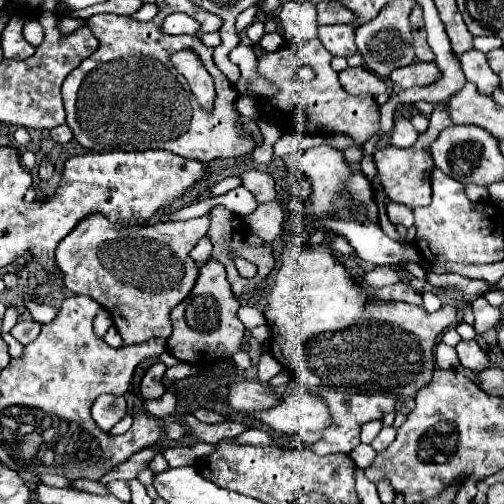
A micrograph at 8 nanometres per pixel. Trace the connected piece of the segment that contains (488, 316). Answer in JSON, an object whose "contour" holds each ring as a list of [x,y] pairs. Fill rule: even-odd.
{"contour":[[[486,299],[474,301],[472,303],[472,313],[476,317],[476,321],[474,321],[476,333],[484,333],[486,329],[496,327],[500,323],[500,319],[502,319],[502,311],[498,307],[492,307]]]}

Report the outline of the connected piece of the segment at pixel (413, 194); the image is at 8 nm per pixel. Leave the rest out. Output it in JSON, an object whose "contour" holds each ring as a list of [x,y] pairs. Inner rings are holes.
{"contour":[[[436,109],[430,117],[430,127],[426,133],[422,133],[418,137],[418,141],[412,147],[406,149],[398,149],[398,147],[388,147],[388,149],[380,149],[374,153],[374,161],[376,161],[376,169],[380,175],[380,183],[384,187],[384,193],[394,201],[394,203],[402,203],[406,207],[420,207],[420,205],[428,205],[430,203],[430,173],[434,171],[434,161],[430,157],[430,143],[436,141],[438,133],[448,127],[452,121],[446,115],[444,109]]]}

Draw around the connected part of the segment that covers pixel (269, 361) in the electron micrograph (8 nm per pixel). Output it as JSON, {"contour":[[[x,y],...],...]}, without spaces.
{"contour":[[[266,353],[261,355],[258,362],[258,377],[260,380],[268,382],[282,369],[282,365],[270,353]]]}

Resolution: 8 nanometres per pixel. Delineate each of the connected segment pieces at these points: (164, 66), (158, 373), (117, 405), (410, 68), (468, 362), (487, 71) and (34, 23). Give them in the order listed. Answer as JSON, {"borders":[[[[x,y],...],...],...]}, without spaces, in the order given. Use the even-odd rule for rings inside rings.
{"borders":[[[[158,13],[148,23],[118,15],[94,15],[88,19],[100,47],[82,61],[62,85],[66,119],[74,139],[92,151],[166,149],[198,161],[250,153],[256,143],[244,137],[236,127],[238,113],[234,101],[238,91],[216,69],[212,61],[214,49],[190,35],[164,33],[162,21],[164,13]],[[180,49],[194,51],[206,71],[212,73],[216,85],[212,113],[204,113],[204,109],[198,107],[198,99],[190,93],[184,77],[164,77],[164,73],[174,73],[170,57]]],[[[160,361],[160,363],[152,365],[152,367],[144,373],[142,383],[140,383],[140,393],[142,393],[142,397],[146,397],[146,399],[158,399],[158,397],[166,391],[164,385],[162,385],[162,375],[164,375],[164,371],[166,371],[166,365]]],[[[100,395],[92,405],[92,419],[100,429],[110,433],[110,429],[126,415],[126,401],[124,397],[114,395]]],[[[412,61],[406,67],[398,67],[390,73],[390,79],[400,85],[402,89],[414,87],[414,85],[430,85],[434,81],[438,81],[440,77],[440,69],[438,65],[432,63],[420,63],[420,61]]],[[[472,339],[472,341],[460,341],[460,343],[456,345],[456,353],[458,353],[460,363],[462,363],[464,367],[476,371],[476,373],[490,365],[488,355],[482,353],[482,349],[480,349],[480,345],[478,345],[476,339]]],[[[470,49],[466,51],[462,57],[460,57],[460,63],[462,63],[462,69],[464,69],[464,75],[468,81],[476,83],[478,91],[484,93],[484,95],[492,95],[492,91],[500,85],[500,79],[498,75],[488,67],[486,63],[486,55],[476,51],[476,49]]],[[[32,17],[26,19],[26,23],[24,23],[24,39],[26,39],[30,45],[34,45],[34,47],[38,47],[38,45],[42,43],[42,39],[44,39],[44,29],[42,29],[42,25],[38,23],[38,19],[32,19]]]]}

